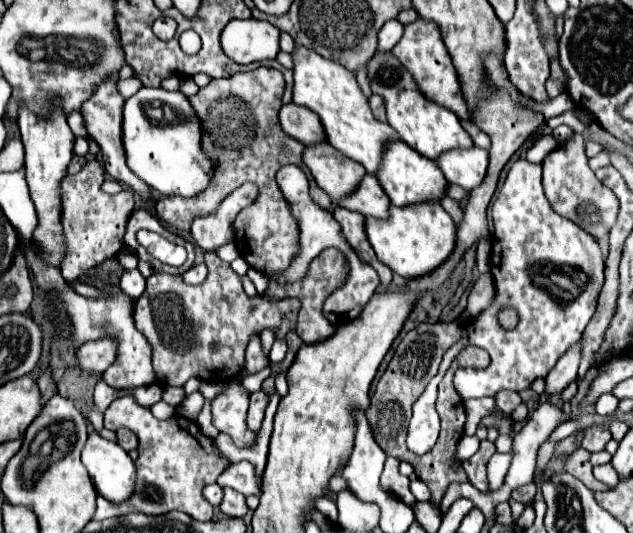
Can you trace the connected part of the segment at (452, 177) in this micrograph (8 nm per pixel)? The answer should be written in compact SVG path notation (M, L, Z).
M478 146L454 148L450 152L442 152L436 158L436 164L448 182L458 184L464 190L472 190L482 182L486 174L488 152Z

